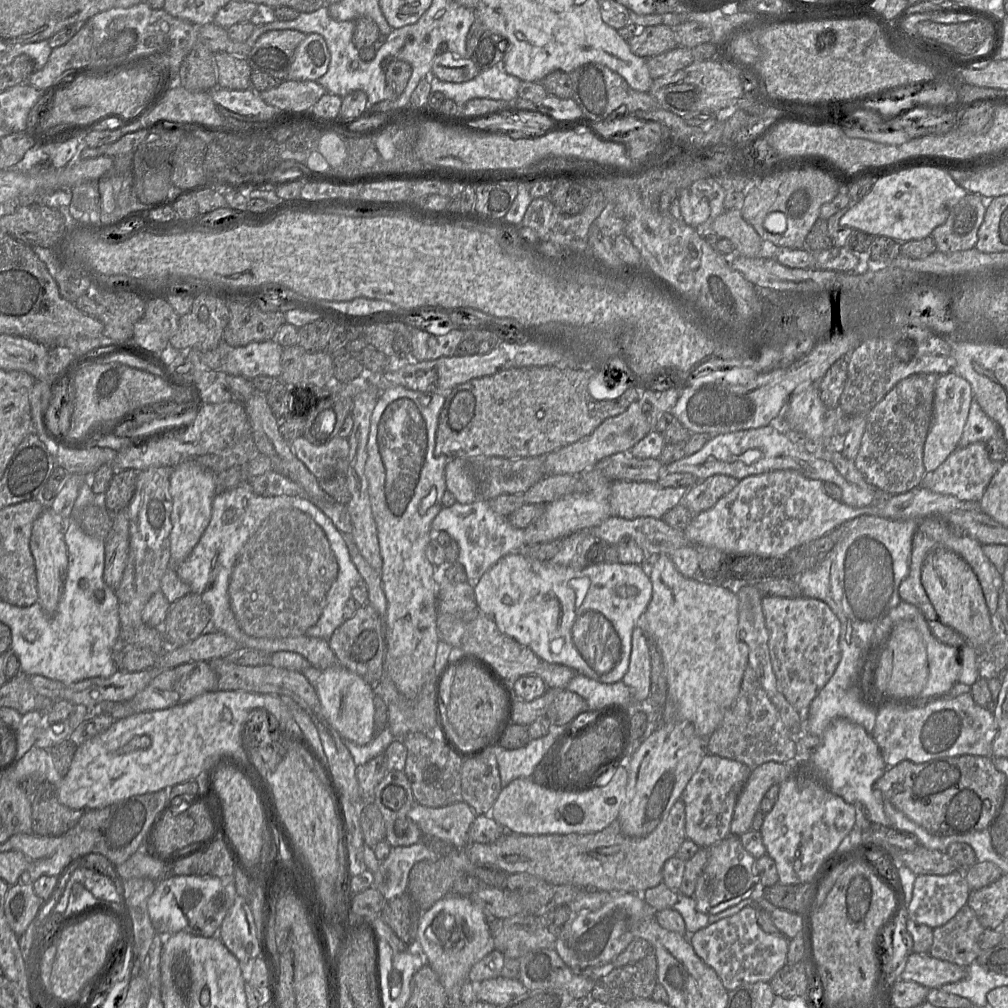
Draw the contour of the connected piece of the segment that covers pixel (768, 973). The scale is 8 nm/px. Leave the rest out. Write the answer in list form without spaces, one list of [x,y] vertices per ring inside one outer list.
[[[748,905],[732,916],[711,923],[688,938],[696,954],[717,973],[728,991],[742,984],[770,982],[787,964],[790,939],[764,932],[757,922],[754,905]]]

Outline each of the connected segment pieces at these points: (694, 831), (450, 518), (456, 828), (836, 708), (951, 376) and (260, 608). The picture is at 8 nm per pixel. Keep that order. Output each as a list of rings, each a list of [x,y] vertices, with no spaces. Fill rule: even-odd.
[[[706,754],[685,787],[681,800],[685,805],[686,838],[699,847],[710,847],[730,834],[734,808],[751,769],[738,761]]]
[[[478,498],[470,504],[456,502],[451,507],[443,507],[434,518],[431,528],[435,532],[447,532],[459,545],[459,556],[456,562],[461,563],[467,574],[467,582],[476,586],[483,574],[502,557],[510,553],[519,553],[525,545],[524,529],[510,524],[507,517],[496,513],[488,501]]]
[[[464,801],[444,807],[427,807],[415,803],[410,817],[426,838],[440,838],[458,848],[469,842],[468,831],[476,818],[475,811]]]
[[[862,515],[849,520],[840,526],[841,538],[839,541],[819,560],[818,564],[793,577],[804,597],[826,603],[840,621],[841,658],[834,675],[804,713],[806,733],[822,736],[825,729],[834,720],[845,718],[862,726],[868,734],[872,735],[877,713],[883,701],[874,694],[871,686],[877,668],[877,662],[873,663],[873,658],[877,659],[892,629],[890,612],[902,601],[899,595],[899,585],[909,573],[912,539],[918,520],[891,520],[871,515]]]
[[[950,371],[938,376],[933,420],[923,449],[923,465],[926,472],[935,471],[957,448],[968,418],[972,397],[969,382],[958,374]]]
[[[297,509],[272,513],[245,544],[230,575],[228,594],[240,628],[260,638],[306,634],[323,612],[338,569],[324,530],[309,515]]]

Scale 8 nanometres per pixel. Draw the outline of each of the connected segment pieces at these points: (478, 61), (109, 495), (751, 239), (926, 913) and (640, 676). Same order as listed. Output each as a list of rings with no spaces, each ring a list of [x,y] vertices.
[[[485,30],[473,53],[469,55],[466,50],[466,58],[473,61],[479,72],[483,72],[501,63],[507,49],[508,41],[504,37]]]
[[[116,470],[105,493],[105,506],[111,513],[127,507],[133,498],[140,471]]]
[[[728,209],[715,218],[711,229],[719,238],[730,240],[737,255],[750,258],[774,258],[779,247],[762,240],[743,218],[740,209]]]
[[[965,869],[947,875],[919,874],[916,876],[912,899],[907,906],[910,919],[933,929],[946,924],[967,904],[971,889],[965,877]]]
[[[635,626],[631,639],[631,655],[622,681],[636,701],[647,699],[651,688],[651,659],[648,638],[641,626]]]

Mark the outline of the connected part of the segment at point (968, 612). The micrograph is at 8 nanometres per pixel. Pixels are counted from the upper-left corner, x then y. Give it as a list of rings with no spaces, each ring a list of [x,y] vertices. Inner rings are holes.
[[[942,547],[932,550],[923,561],[921,583],[939,621],[962,635],[977,654],[1005,639],[1006,635],[998,625],[997,611],[995,617],[990,614],[977,576],[962,557]]]

